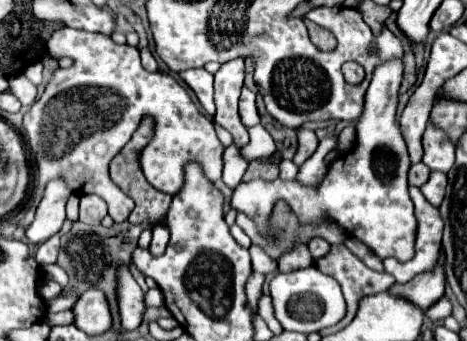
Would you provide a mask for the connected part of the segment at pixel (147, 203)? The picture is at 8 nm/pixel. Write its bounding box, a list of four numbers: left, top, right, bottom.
[110,115,172,225]

